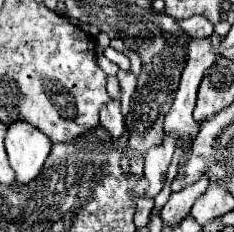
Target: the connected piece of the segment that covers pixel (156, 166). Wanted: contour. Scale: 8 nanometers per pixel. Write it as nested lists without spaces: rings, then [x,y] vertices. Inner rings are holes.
[[[164,134],[162,146],[154,146],[154,150],[146,152],[146,164],[144,164],[144,176],[148,178],[150,186],[146,192],[146,198],[154,198],[162,190],[162,178],[168,170],[168,164],[172,160],[172,154],[176,150],[178,138],[174,134]]]

